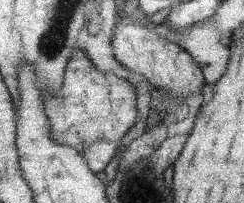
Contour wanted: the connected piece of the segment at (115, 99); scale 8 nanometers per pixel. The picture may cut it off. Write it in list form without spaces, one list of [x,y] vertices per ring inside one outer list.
[[[77,48],[76,53],[72,53],[72,57],[68,58],[62,87],[42,96],[42,109],[47,115],[47,126],[52,139],[84,154],[84,147],[94,141],[118,143],[120,136],[130,128],[130,124],[134,124],[134,100],[136,96],[130,83],[112,72],[98,71],[86,57],[86,53]]]

